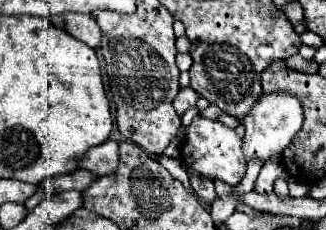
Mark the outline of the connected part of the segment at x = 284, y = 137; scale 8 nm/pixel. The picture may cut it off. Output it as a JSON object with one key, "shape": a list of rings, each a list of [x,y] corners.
{"shape":[[[277,92],[277,94],[261,96],[259,102],[255,102],[253,110],[243,120],[243,126],[245,126],[243,154],[245,154],[245,160],[247,162],[261,160],[265,164],[273,156],[279,156],[291,144],[291,140],[297,136],[297,130],[301,130],[301,124],[303,124],[301,102],[293,94]]]}

